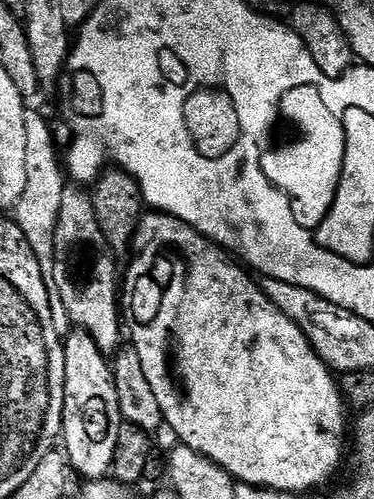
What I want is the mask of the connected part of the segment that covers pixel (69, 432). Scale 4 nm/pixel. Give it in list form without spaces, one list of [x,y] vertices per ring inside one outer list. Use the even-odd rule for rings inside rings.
[[[72,330],[63,343],[65,353],[65,405],[63,406],[62,446],[70,470],[87,481],[111,475],[113,453],[117,453],[117,433],[125,422],[119,402],[115,372],[108,356],[89,337],[89,333]]]

